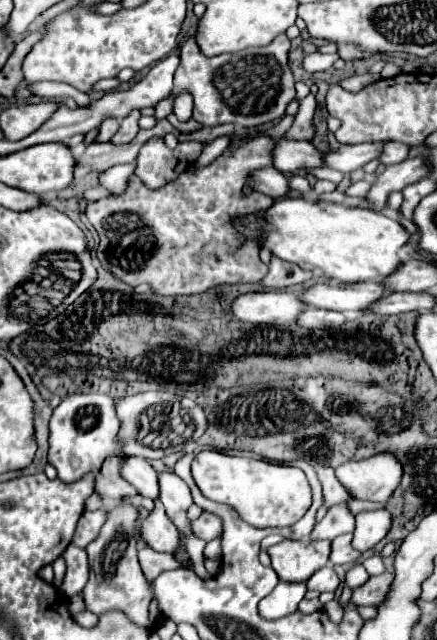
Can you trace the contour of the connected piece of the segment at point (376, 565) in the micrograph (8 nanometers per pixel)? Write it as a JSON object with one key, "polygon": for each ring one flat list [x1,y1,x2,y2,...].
{"polygon":[[374,555,374,557,370,557,370,559,364,559,362,565,366,567,366,571,368,571,370,575,380,575,380,573,384,571,384,563,382,563,382,557,380,557,380,555]]}

